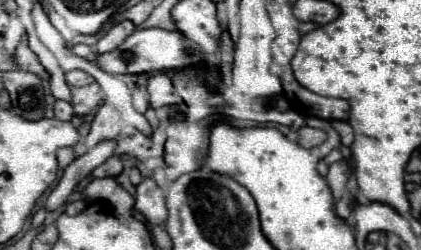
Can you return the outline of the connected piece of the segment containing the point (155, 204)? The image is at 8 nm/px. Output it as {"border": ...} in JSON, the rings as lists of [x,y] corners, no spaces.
{"border":[[[143,179],[141,185],[137,185],[135,205],[139,213],[143,213],[145,220],[151,226],[163,225],[167,219],[167,207],[165,207],[165,193],[157,187],[153,179]]]}

